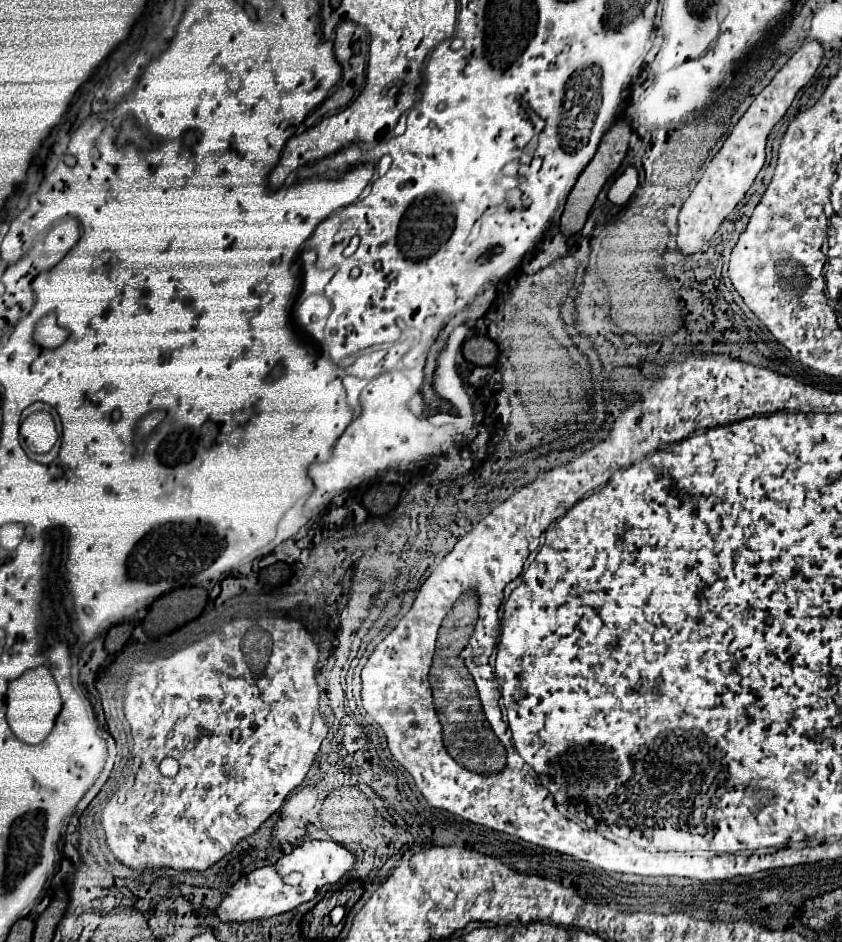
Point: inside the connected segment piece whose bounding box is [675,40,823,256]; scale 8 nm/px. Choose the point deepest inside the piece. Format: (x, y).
(729, 176)

